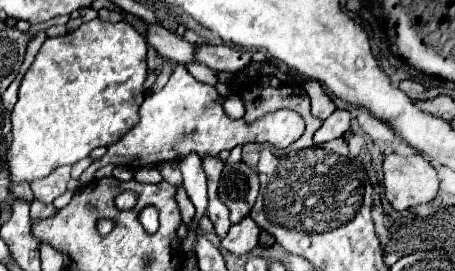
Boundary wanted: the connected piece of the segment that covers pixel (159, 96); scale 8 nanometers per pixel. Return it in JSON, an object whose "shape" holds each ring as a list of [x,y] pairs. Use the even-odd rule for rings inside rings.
{"shape":[[[173,62],[175,64],[175,70],[173,70],[173,76],[171,80],[157,92],[151,92],[147,94],[145,102],[141,104],[141,120],[139,124],[127,132],[119,142],[107,146],[107,154],[101,158],[101,160],[95,160],[79,178],[79,184],[89,184],[95,180],[95,172],[107,164],[125,164],[129,168],[143,168],[143,166],[155,166],[159,162],[175,162],[179,156],[187,154],[187,152],[197,152],[201,158],[203,156],[217,156],[221,150],[233,150],[235,146],[243,146],[243,144],[249,144],[249,142],[269,142],[273,144],[275,148],[287,148],[291,142],[295,142],[303,132],[305,132],[305,122],[303,118],[293,112],[293,110],[277,110],[273,114],[267,114],[263,116],[263,122],[251,122],[247,124],[245,120],[233,120],[229,116],[225,116],[223,112],[223,98],[217,94],[217,90],[209,84],[203,84],[203,82],[197,82],[185,68],[183,64],[179,62]]]}

